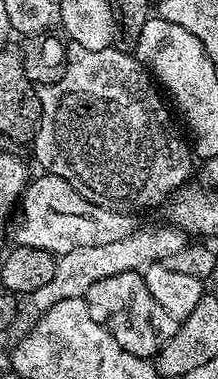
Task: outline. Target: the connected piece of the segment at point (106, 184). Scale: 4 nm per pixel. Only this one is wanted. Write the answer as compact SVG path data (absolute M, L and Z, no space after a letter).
M69 43L66 74L62 74L58 82L39 85L38 91L40 126L30 141L30 147L47 175L69 180L83 196L105 206L123 206L128 210L152 208L164 199L165 203L189 183L188 175L192 172L194 161L193 149L185 133L176 129L168 113L169 105L161 89L154 83L149 69L132 52L124 52L119 46L86 50L83 46Z

